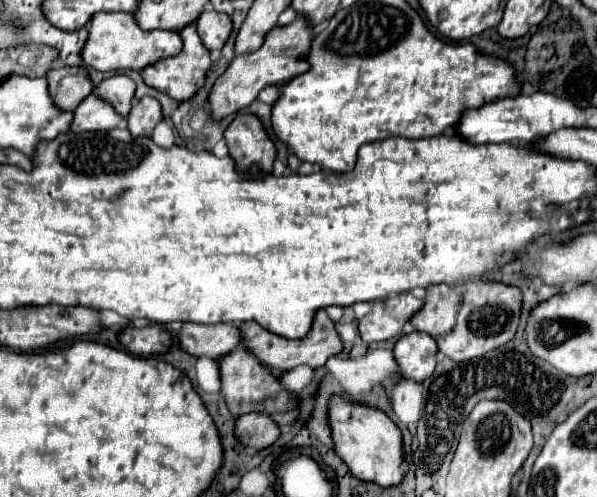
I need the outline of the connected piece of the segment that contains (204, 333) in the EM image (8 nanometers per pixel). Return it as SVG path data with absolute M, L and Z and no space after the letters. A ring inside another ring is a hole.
M185 324L181 330L181 346L193 356L219 358L241 346L239 328L235 324Z

